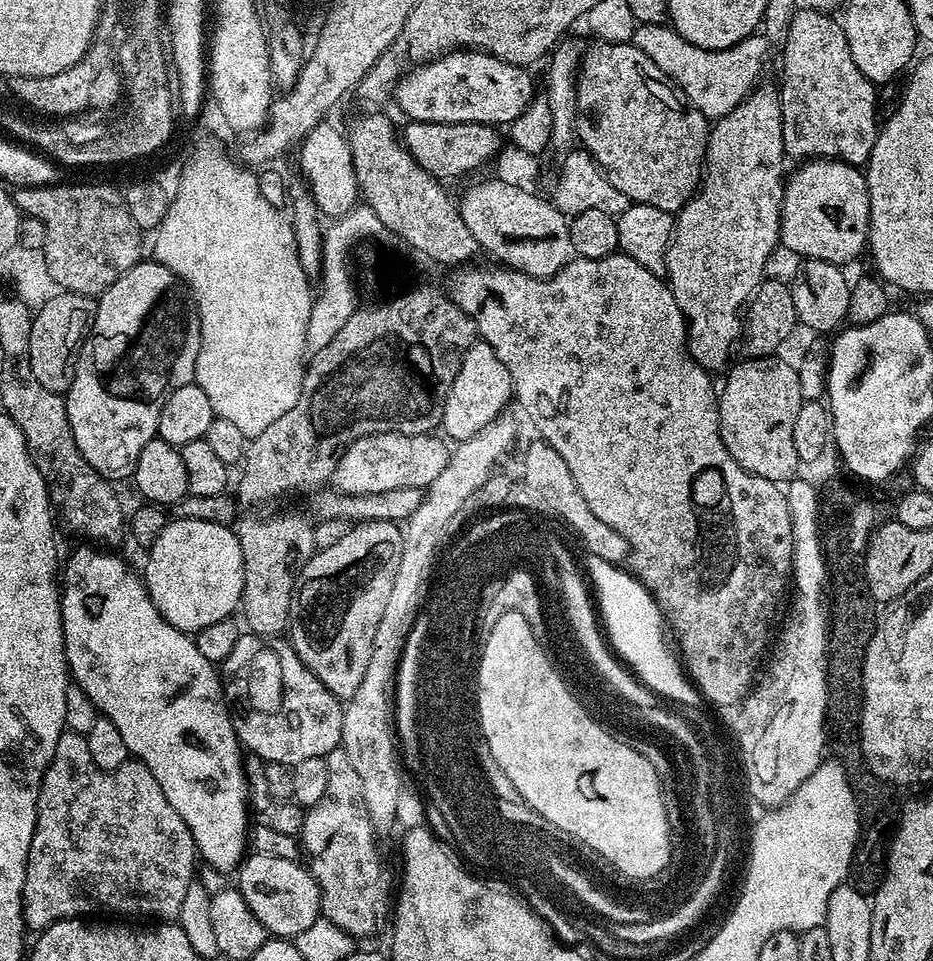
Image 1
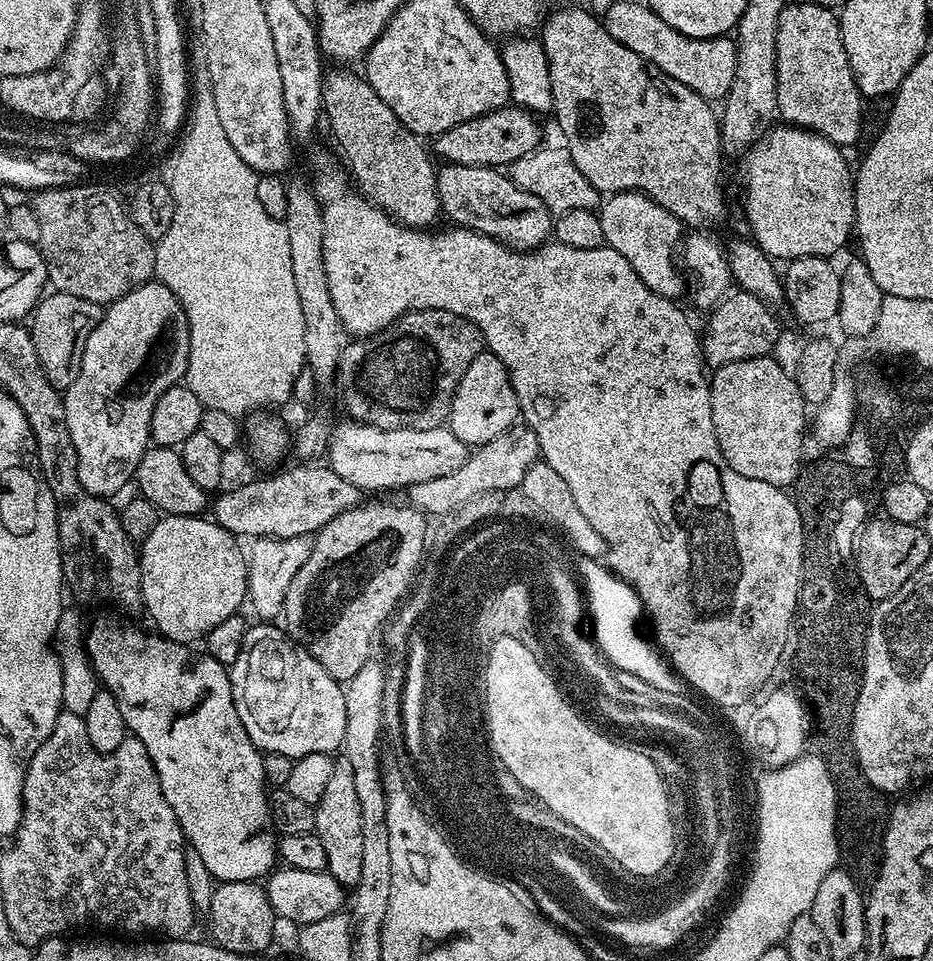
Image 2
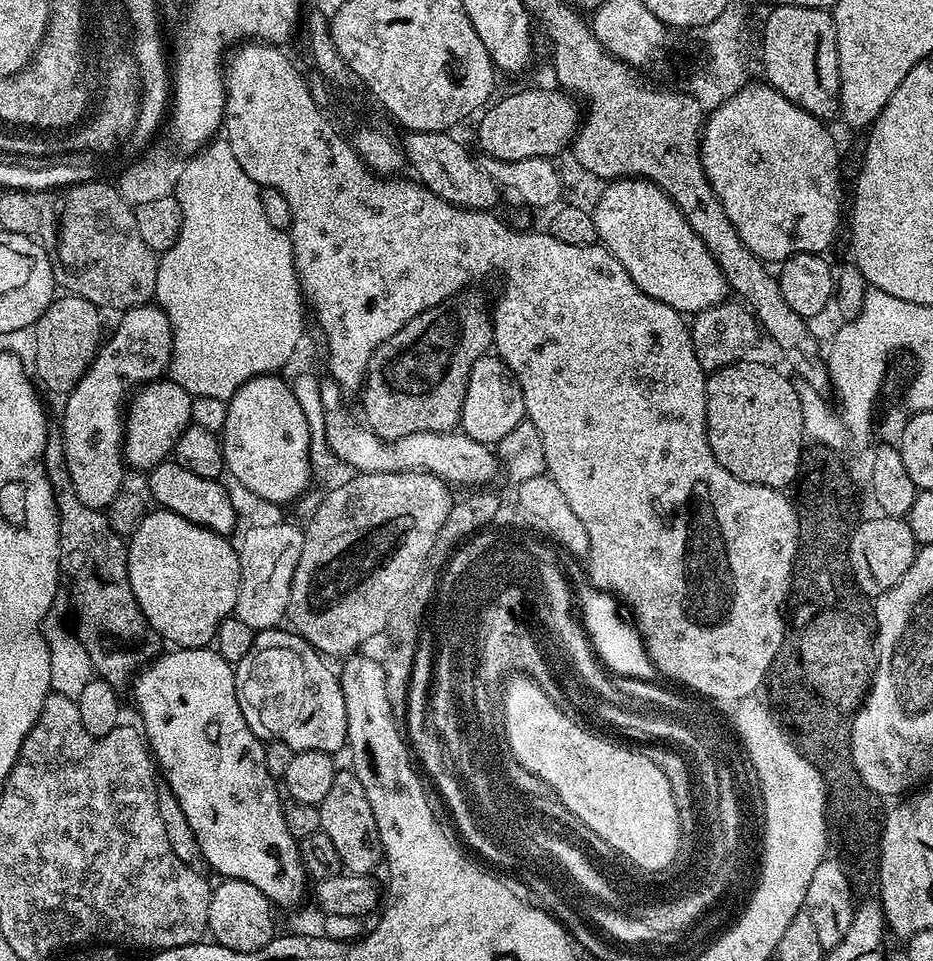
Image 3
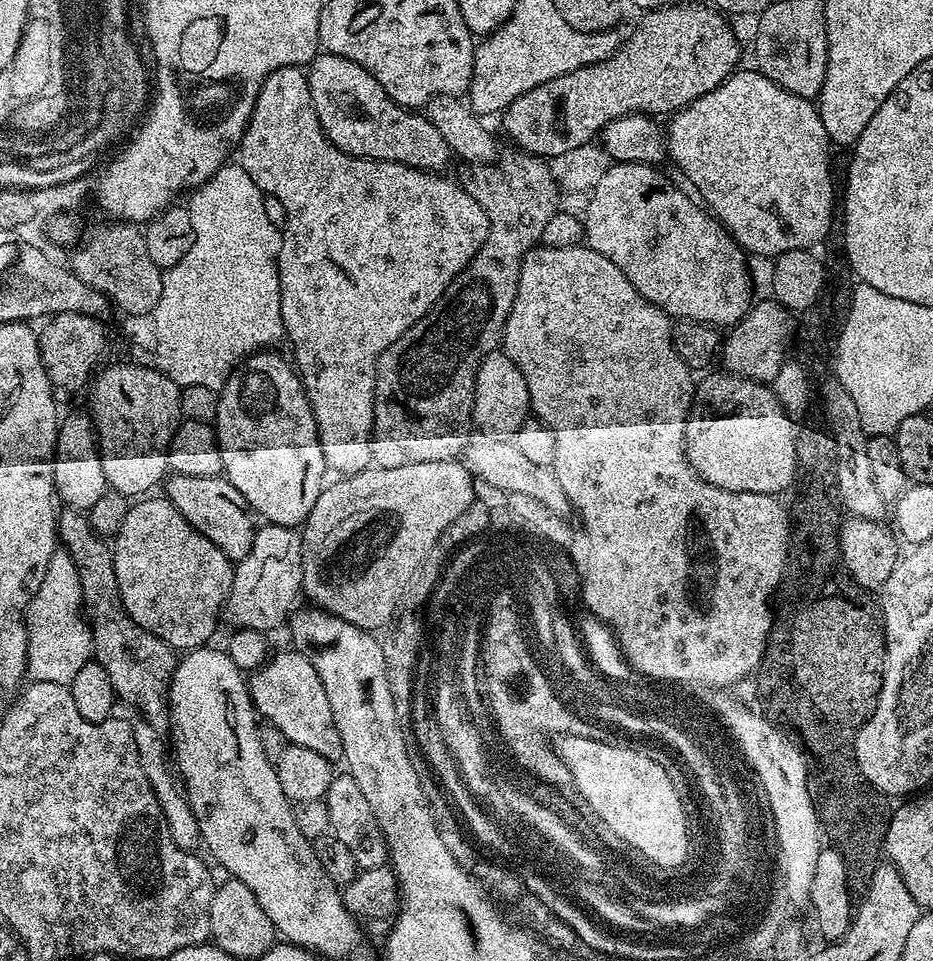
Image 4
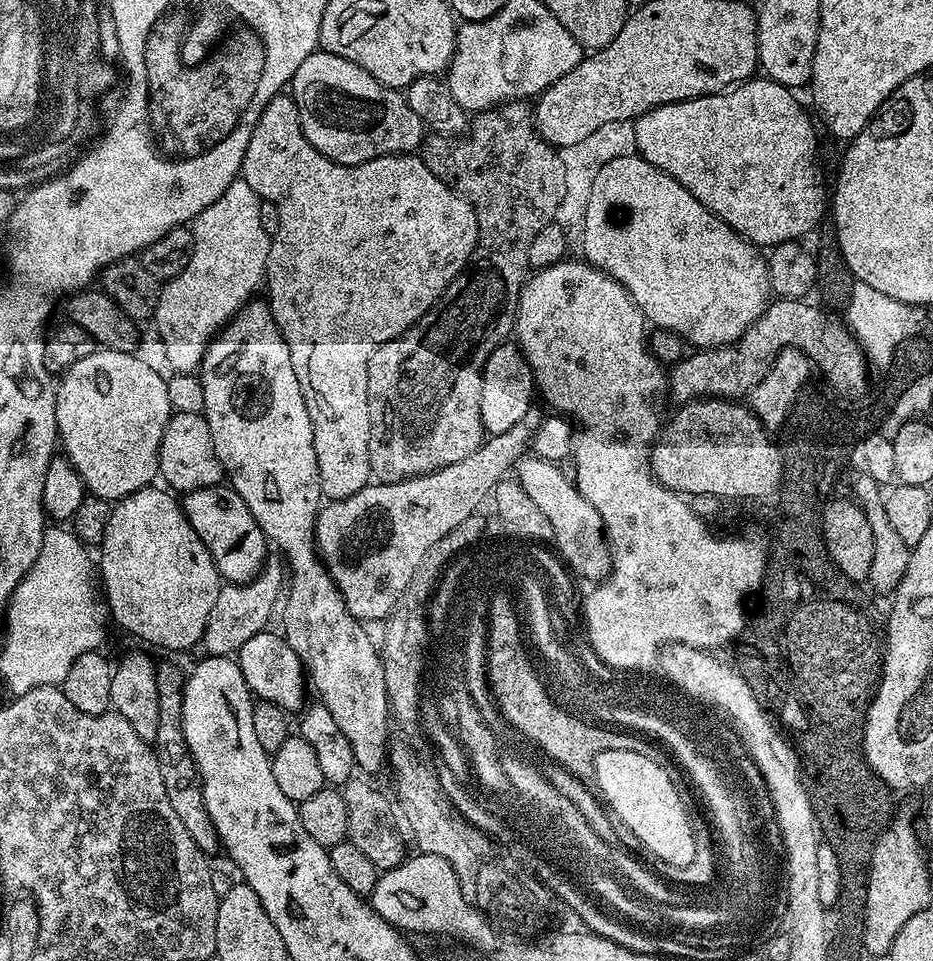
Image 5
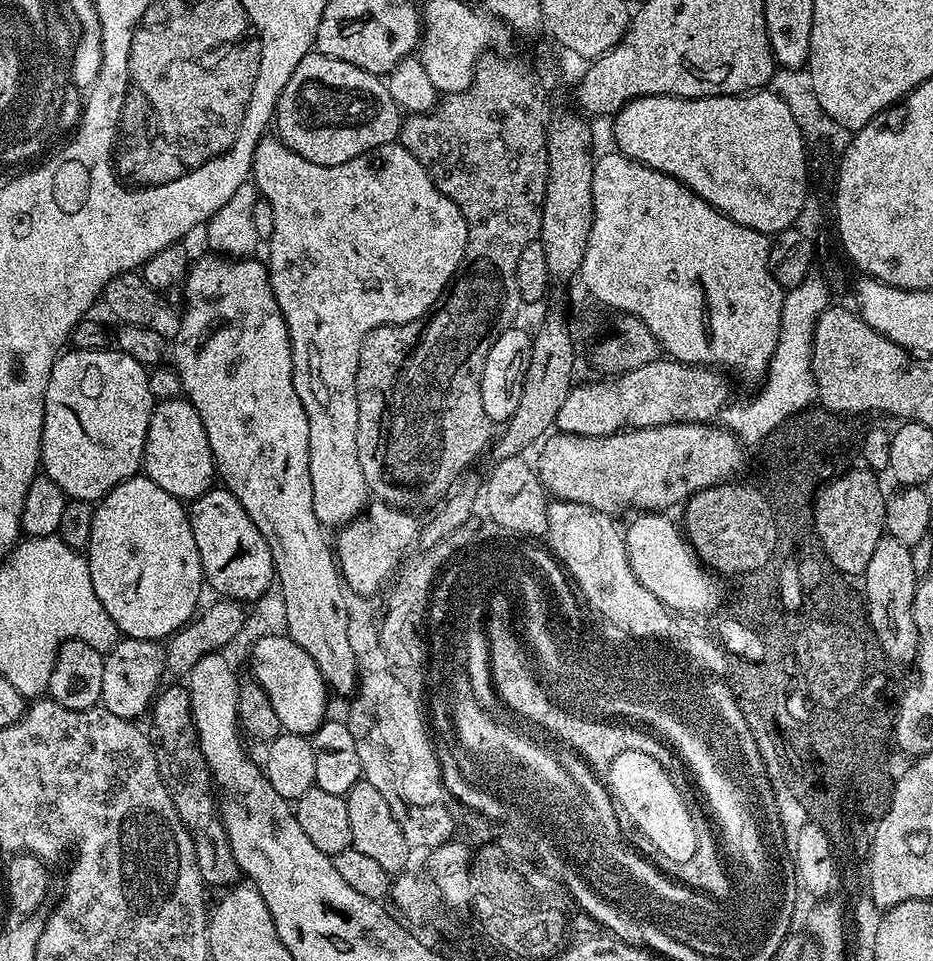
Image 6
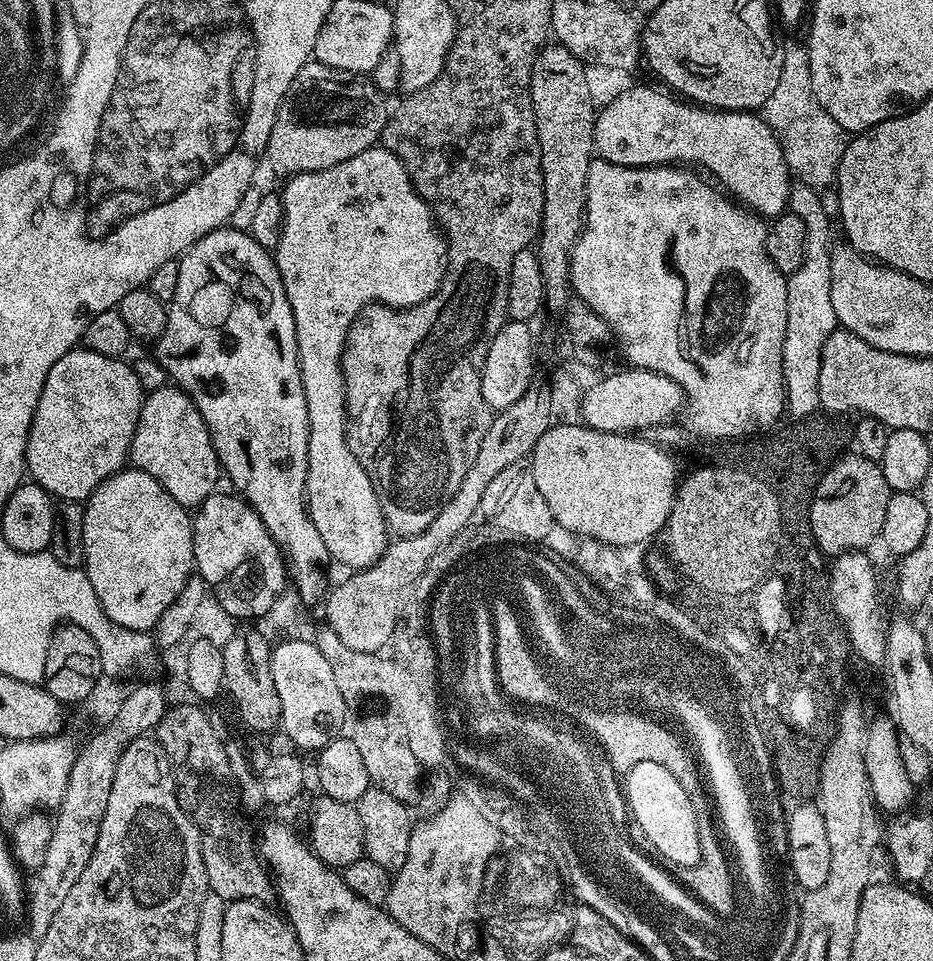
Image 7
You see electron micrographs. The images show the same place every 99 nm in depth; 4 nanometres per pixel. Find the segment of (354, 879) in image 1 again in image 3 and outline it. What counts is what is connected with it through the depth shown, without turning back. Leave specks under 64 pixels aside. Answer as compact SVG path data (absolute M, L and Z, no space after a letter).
M337 771L334 783L318 807L321 814L320 831L326 834L326 838L330 838L330 842L334 842L341 869L354 876L372 876L375 868L381 867L384 848L378 838L374 810L370 810L366 790L362 790L362 782L358 782L355 772Z

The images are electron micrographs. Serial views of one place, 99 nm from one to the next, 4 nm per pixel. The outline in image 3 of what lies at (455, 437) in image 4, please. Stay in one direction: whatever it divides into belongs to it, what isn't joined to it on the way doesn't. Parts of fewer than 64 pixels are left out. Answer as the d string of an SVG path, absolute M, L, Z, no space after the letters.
M465 290L450 300L415 316L394 338L382 342L368 363L364 377L363 423L372 433L383 440L398 440L403 436L419 432L451 432L459 425L462 402L466 398L466 382L470 382L470 370L474 362L482 358L493 347L492 314L489 305L476 290Z

